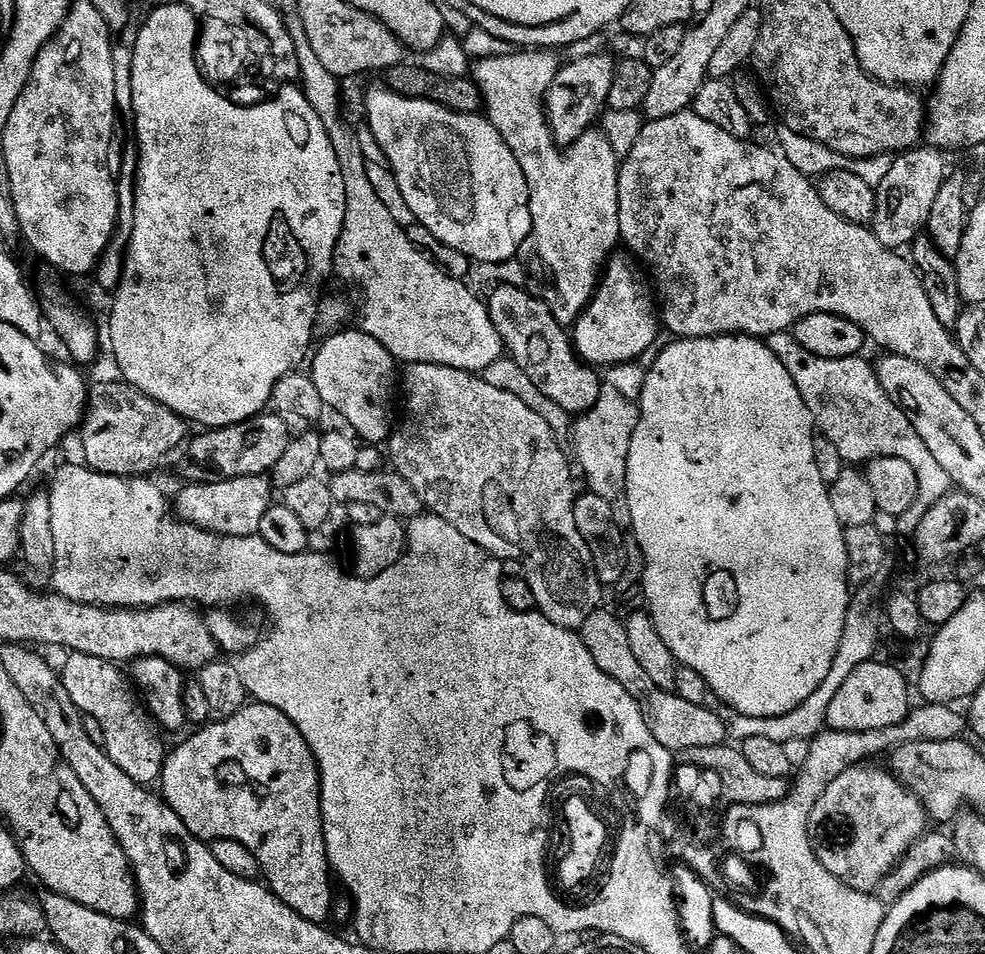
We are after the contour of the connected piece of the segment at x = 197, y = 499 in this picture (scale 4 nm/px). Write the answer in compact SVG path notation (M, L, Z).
M251 476L250 478L230 478L226 482L214 482L213 484L185 483L184 489L174 496L174 508L183 519L194 526L205 528L219 536L255 536L262 526L262 518L266 518L266 510L274 503L274 485L268 476Z

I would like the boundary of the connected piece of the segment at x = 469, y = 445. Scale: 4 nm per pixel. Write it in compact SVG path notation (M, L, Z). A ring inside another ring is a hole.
M410 364L407 365L406 371L408 371L408 413L405 414L404 421L401 424L399 421L398 427L393 431L386 444L387 451L390 453L391 467L402 478L406 478L406 482L410 482L410 486L414 486L414 490L420 495L421 505L429 513L441 516L446 522L450 522L463 536L470 538L470 542L474 542L481 550L490 556L496 557L497 560L501 562L520 560L521 566L524 567L522 575L534 592L537 609L546 618L550 618L550 622L554 622L554 626L562 626L573 630L583 629L584 623L595 612L601 611L603 604L600 603L604 600L606 588L605 585L601 584L598 574L594 570L590 546L583 534L580 533L578 522L576 521L578 491L576 492L576 484L572 481L573 465L570 463L570 460L570 465L568 465L566 458L568 456L560 448L558 442L555 441L555 436L551 432L550 426L546 424L545 419L541 415L530 410L526 403L516 398L514 394L506 393L504 390L496 390L493 386L488 386L481 378L473 379L475 381L472 384L472 388L456 388L458 374L450 366L442 366L441 364Z

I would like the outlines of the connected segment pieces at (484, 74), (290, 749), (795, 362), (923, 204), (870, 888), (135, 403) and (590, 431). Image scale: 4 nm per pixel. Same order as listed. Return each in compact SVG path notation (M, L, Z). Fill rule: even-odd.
M515 50L509 56L482 57L471 65L470 76L484 95L483 111L487 120L498 130L498 134L502 134L514 158L518 158L522 174L526 174L530 190L532 233L526 238L522 256L537 268L536 276L544 287L542 299L552 307L552 313L561 324L568 326L579 320L591 303L601 281L602 269L621 243L618 190L622 160L612 141L600 130L584 132L563 151L557 144L545 109L548 89L562 67L561 61L556 61L556 56L557 53L552 50Z
M249 702L234 715L209 722L193 732L196 733L189 740L182 741L173 752L171 749L164 762L164 775L158 781L159 787L164 787L165 802L178 818L182 818L182 822L186 822L186 830L205 842L242 842L254 858L258 858L267 887L302 918L321 926L327 925L331 916L340 924L347 920L349 923L354 916L351 899L343 898L332 908L334 873L328 862L324 837L320 767L316 765L314 754L298 726L274 706Z
M791 331L776 332L767 337L766 343L790 370L790 376L794 378L810 410L819 435L834 442L838 454L842 454L849 465L864 466L869 460L885 456L902 458L902 462L910 462L910 466L914 466L920 493L906 517L909 525L919 524L942 497L953 491L950 474L946 474L941 463L934 458L918 430L914 430L907 412L882 386L875 367L871 363L868 365L863 355L833 360L815 356L810 354L810 350L806 350L806 346L799 344Z
M917 146L895 157L890 174L876 189L876 213L870 227L878 242L893 250L904 250L916 243L928 227L931 210L946 179L944 160L945 153L931 146Z
M868 766L848 768L826 786L822 798L812 808L812 817L808 819L808 833L812 836L812 849L816 851L816 856L822 866L826 866L830 874L834 874L834 878L854 890L872 894L895 870L900 860L912 849L912 845L925 835L930 817L915 792L911 792L903 782L897 780L887 767L864 767Z
M130 384L91 385L88 406L84 413L78 437L84 443L87 467L104 476L144 478L171 452L179 453L189 439L189 425L174 410L162 406L154 398Z
M609 391L607 394L601 395L599 402L597 402L597 404L595 404L591 410L583 413L583 415L581 415L579 419L575 421L575 424L574 424L574 453L576 452L576 460L577 460L577 461L575 460L575 463L578 465L578 468L579 468L578 463L580 463L580 468L582 471L584 471L584 476L586 479L588 479L589 486L592 487L592 488L589 488L591 495L601 496L602 498L606 498L607 500L616 502L616 501L619 501L618 500L619 496L621 499L621 497L623 497L625 493L627 493L627 490L628 490L628 486L627 486L628 455L630 454L630 442L634 438L634 430L638 426L639 421L640 421L639 407L637 407L637 405L633 403L633 401L627 400L627 398L625 398L624 396L619 396L617 392L614 392L614 391Z

